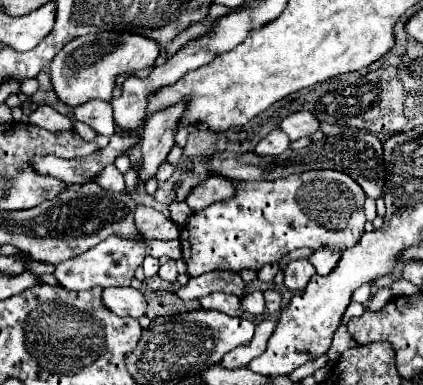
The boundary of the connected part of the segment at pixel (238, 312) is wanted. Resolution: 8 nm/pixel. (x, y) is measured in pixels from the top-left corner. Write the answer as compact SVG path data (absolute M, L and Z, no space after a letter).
M208 294L204 298L198 300L202 308L216 308L218 312L224 312L228 316L246 316L244 310L240 308L240 298L232 296L232 294Z

